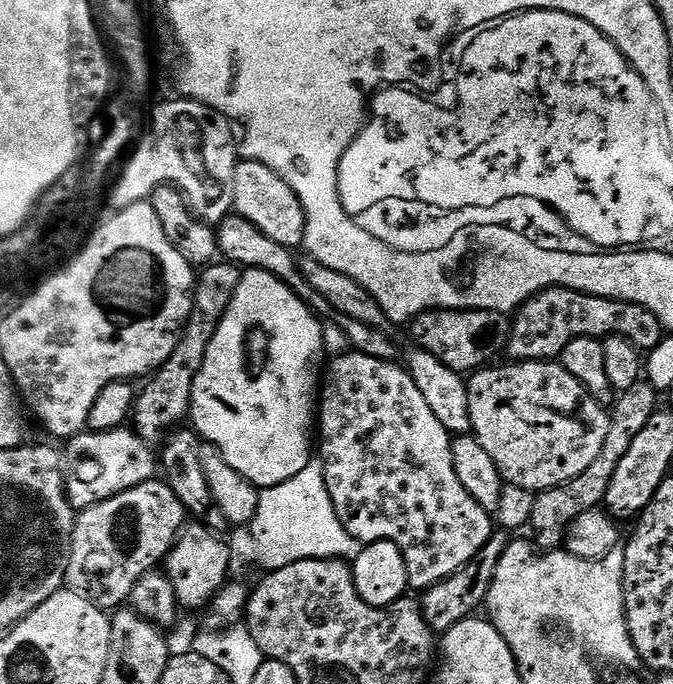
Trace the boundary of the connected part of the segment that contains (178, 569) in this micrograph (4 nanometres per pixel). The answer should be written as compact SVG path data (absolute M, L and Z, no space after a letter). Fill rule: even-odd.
M192 522L185 527L182 535L168 551L162 570L170 578L170 586L174 586L176 603L181 609L207 609L221 588L229 583L228 571L232 568L232 552L224 538L205 524Z

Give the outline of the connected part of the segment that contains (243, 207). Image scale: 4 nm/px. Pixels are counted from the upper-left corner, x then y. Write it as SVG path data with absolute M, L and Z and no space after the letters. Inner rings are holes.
M241 159L234 170L234 202L232 203L235 215L246 218L266 238L278 242L278 246L286 246L293 250L299 249L304 243L304 227L306 214L302 210L302 202L290 186L270 166L262 166L262 162Z

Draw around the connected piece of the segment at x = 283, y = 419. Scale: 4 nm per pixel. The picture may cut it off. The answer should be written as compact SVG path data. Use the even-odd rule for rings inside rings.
M257 268L247 269L240 277L238 290L234 294L234 298L214 334L214 338L210 338L210 346L206 350L202 370L198 370L198 374L192 383L191 427L207 443L214 445L222 454L222 458L226 458L226 462L230 462L230 466L234 466L234 470L238 470L238 474L242 474L257 488L263 490L278 486L282 482L294 478L294 474L301 472L310 462L308 451L311 448L313 451L314 448L314 417L318 412L318 389L322 384L322 369L325 364L324 324L318 319L316 313L307 304L301 302L274 274L263 272Z

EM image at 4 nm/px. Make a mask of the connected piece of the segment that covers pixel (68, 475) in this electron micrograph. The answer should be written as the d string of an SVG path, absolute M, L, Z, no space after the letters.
M127 427L109 432L79 432L67 441L65 448L68 449L62 452L64 482L68 502L76 510L94 506L158 476L158 456L155 451L152 453L153 445Z

